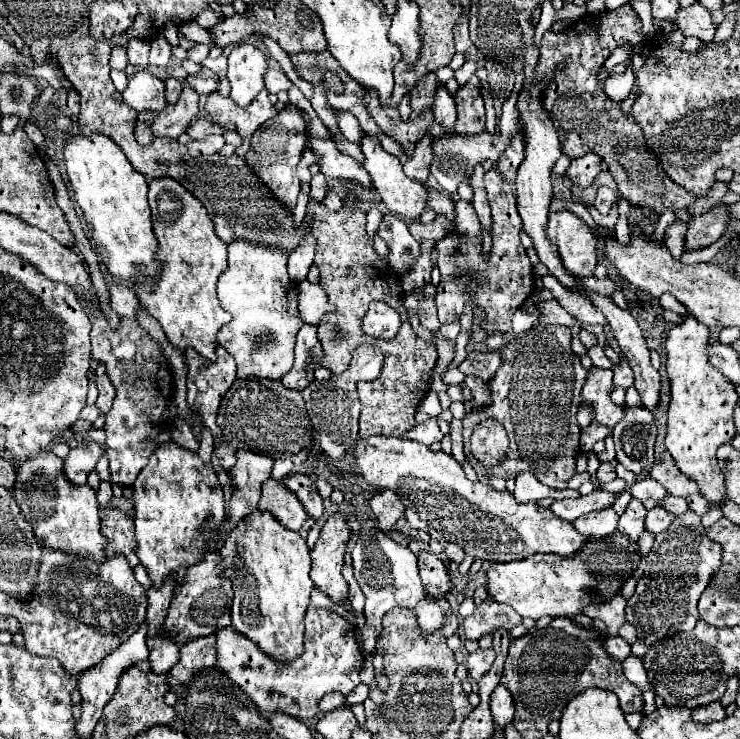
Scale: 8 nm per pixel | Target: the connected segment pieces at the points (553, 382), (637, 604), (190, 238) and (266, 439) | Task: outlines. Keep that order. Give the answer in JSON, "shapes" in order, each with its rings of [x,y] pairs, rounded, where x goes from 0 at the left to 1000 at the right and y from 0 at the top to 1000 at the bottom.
{"shapes":[[[[720,441],[718,447],[707,449],[704,455],[682,452],[685,465],[680,468],[680,493],[661,514],[664,525],[664,549],[636,555],[626,566],[626,595],[628,595],[628,614],[634,614],[634,590],[645,571],[666,563],[672,566],[688,587],[691,612],[688,622],[677,628],[677,639],[691,644],[701,639],[723,639],[731,644],[731,654],[753,663],[764,662],[769,650],[778,640],[780,612],[782,612],[782,576],[780,576],[780,555],[785,547],[785,522],[793,509],[793,501],[785,495],[782,482],[772,476],[772,447],[766,441]]],[[[936,690],[915,698],[907,712],[885,725],[885,736],[874,752],[872,779],[861,788],[855,809],[847,812],[847,842],[861,850],[861,858],[874,871],[915,855],[931,855],[942,839],[942,812],[974,769],[974,736],[958,731],[953,714],[942,716],[942,696]]],[[[234,241],[204,244],[201,279],[207,311],[218,336],[212,349],[220,355],[220,365],[212,387],[182,390],[185,403],[199,422],[215,433],[234,468],[245,476],[261,468],[272,482],[288,490],[293,449],[312,433],[309,422],[299,417],[291,395],[293,376],[307,363],[307,330],[293,322],[277,279]]],[[[320,512],[309,530],[301,536],[296,555],[293,555],[293,576],[299,579],[299,595],[291,598],[291,617],[296,628],[304,636],[312,636],[318,628],[318,612],[331,609],[331,612],[350,612],[353,617],[361,617],[366,622],[377,620],[393,620],[399,631],[407,631],[423,604],[426,604],[426,579],[415,563],[412,541],[404,528],[391,528],[385,525],[377,514],[364,514],[364,512]]]]}

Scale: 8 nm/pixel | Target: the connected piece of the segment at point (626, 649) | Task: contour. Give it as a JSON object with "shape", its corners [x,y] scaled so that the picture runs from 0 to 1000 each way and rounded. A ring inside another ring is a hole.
{"shape":[[[831,861],[818,866],[818,880],[834,893],[845,893],[853,885],[853,871],[847,871],[839,861]]]}

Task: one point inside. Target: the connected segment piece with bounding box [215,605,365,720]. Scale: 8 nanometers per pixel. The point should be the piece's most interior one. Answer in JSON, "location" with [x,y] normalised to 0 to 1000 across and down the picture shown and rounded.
{"location":[447,894]}

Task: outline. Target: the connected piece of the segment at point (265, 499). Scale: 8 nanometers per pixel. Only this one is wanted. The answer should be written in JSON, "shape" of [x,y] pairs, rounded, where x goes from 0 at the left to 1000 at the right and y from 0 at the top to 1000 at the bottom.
{"shape":[[[366,647],[355,655],[355,671],[350,677],[350,687],[369,693],[369,698],[374,698],[380,709],[401,720],[418,701],[407,677],[401,677],[401,671],[396,671],[396,666],[385,660],[380,652],[372,652]]]}

